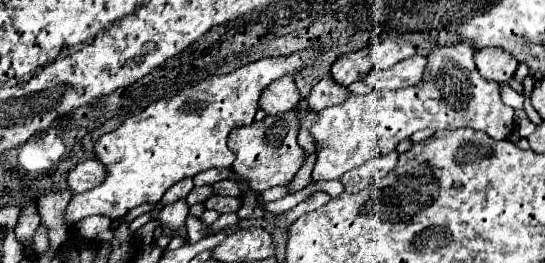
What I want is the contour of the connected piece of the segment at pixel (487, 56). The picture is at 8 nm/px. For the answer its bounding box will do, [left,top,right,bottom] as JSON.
[475,47,517,83]

